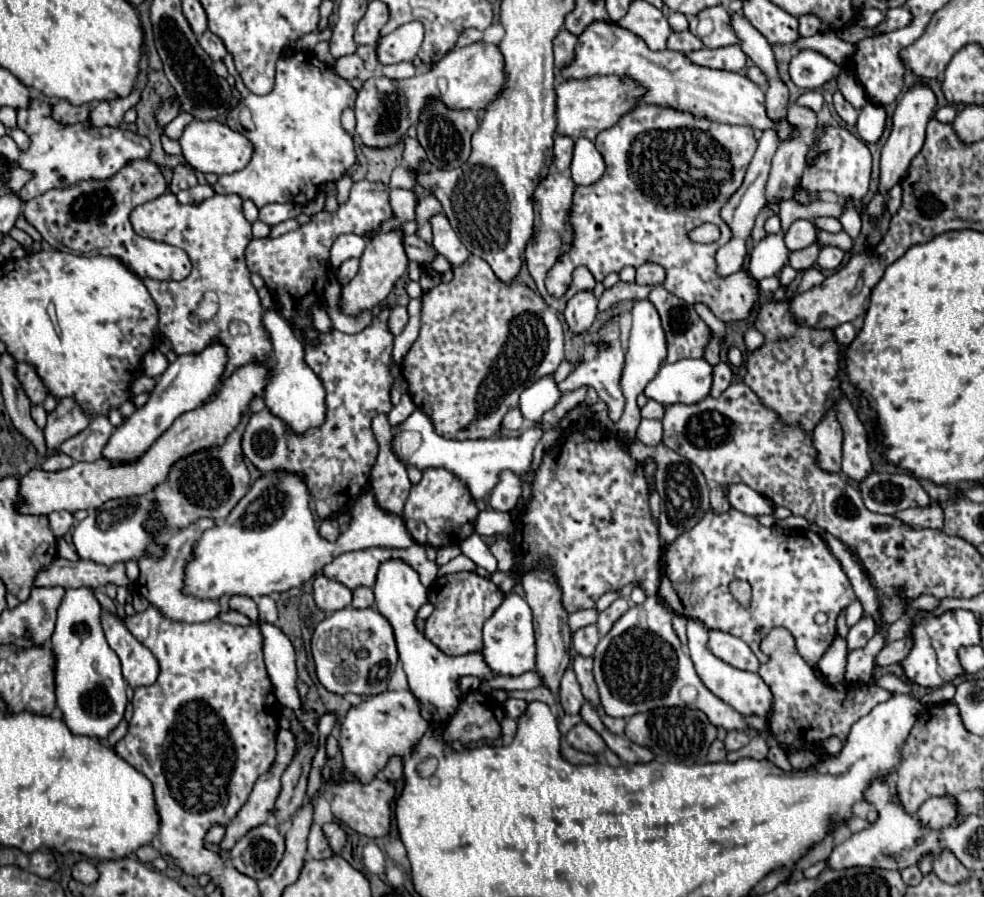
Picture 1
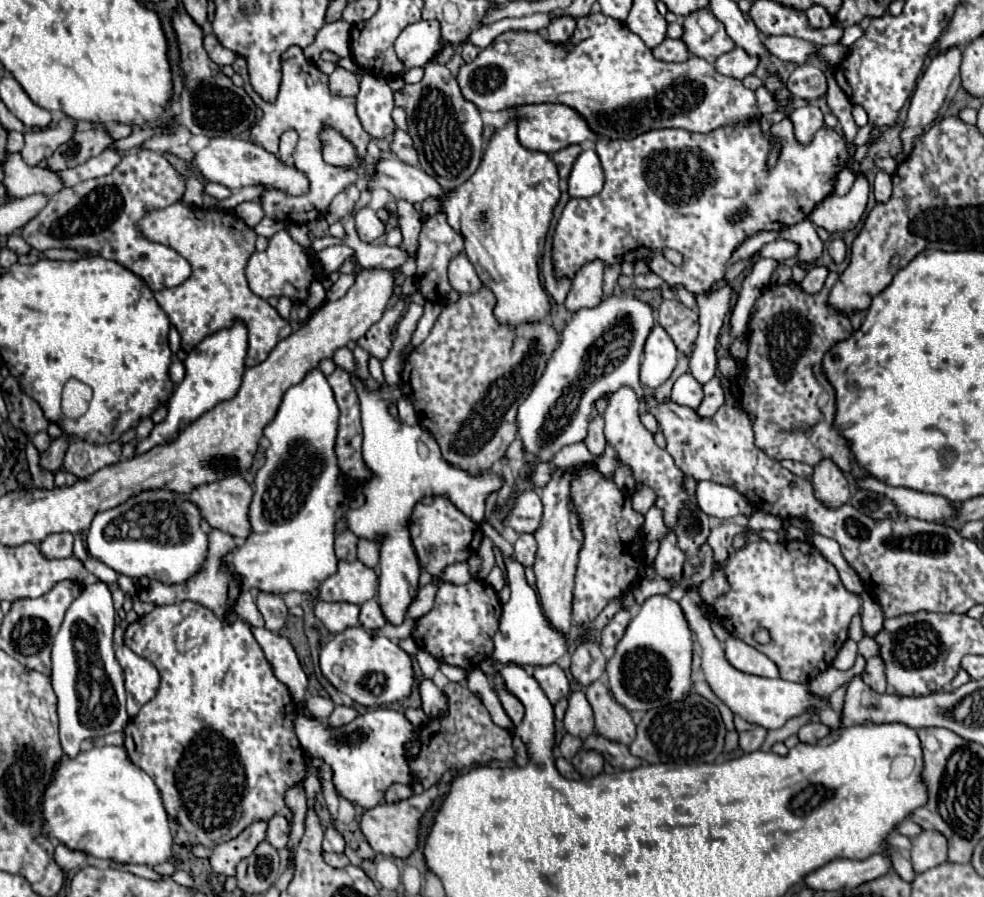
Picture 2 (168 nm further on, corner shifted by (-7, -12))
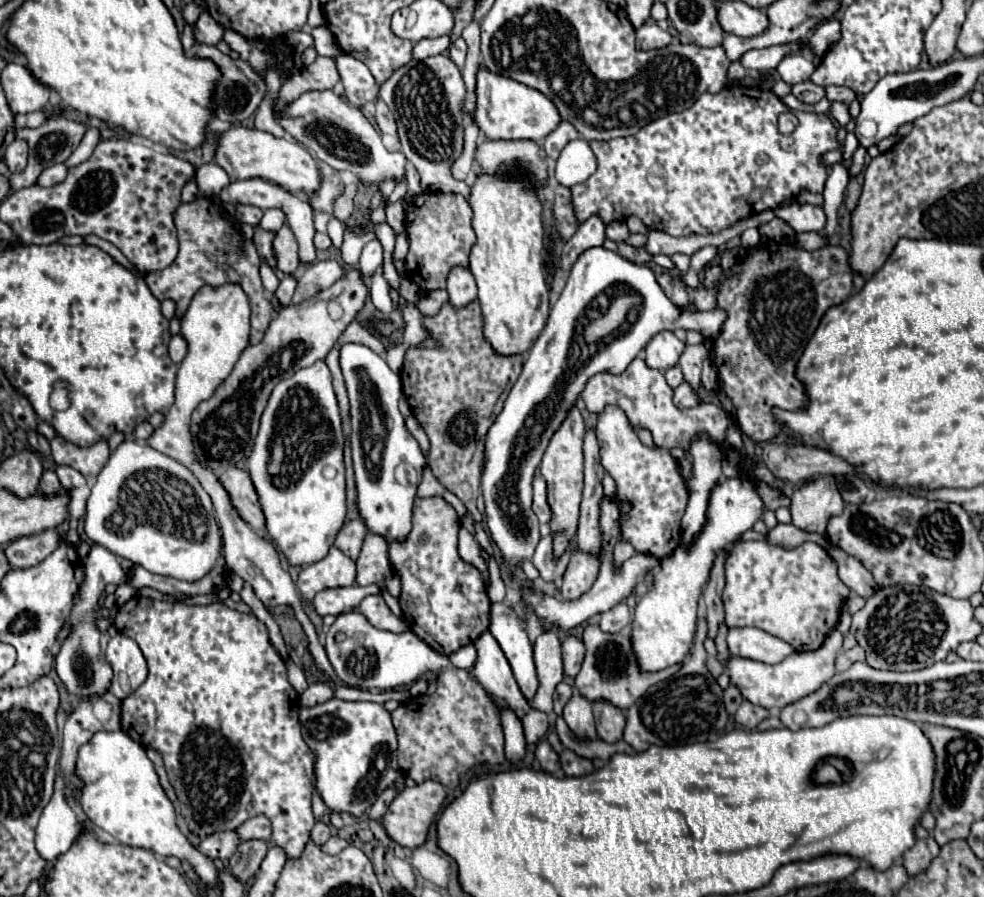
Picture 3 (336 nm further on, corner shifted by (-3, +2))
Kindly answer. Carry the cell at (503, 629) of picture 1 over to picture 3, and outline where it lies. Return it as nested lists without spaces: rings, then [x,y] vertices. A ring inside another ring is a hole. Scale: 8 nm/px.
[[[603,496],[601,504],[599,504],[599,526],[601,526],[601,532],[603,532],[603,560],[601,560],[601,568],[599,568],[599,576],[597,576],[595,584],[579,600],[575,600],[575,602],[559,602],[559,600],[555,600],[551,596],[535,592],[535,590],[523,590],[523,604],[531,606],[535,610],[535,614],[543,618],[547,630],[551,630],[553,626],[571,630],[571,628],[579,626],[581,622],[589,620],[593,614],[609,610],[611,606],[623,602],[635,590],[635,586],[645,580],[645,576],[649,574],[649,570],[653,570],[655,566],[659,566],[659,560],[655,556],[651,556],[651,554],[637,554],[637,556],[625,560],[619,568],[615,568],[615,562],[613,562],[613,544],[615,544],[615,538],[617,538],[617,532],[615,532],[617,518],[619,518],[617,504],[609,496]]]

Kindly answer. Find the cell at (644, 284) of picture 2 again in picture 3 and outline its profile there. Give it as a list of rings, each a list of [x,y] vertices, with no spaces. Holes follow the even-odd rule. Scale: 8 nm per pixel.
[[[619,242],[617,244],[617,250],[619,250],[619,254],[623,254],[623,258],[627,258],[631,262],[647,264],[651,260],[651,254],[645,248],[635,248],[635,246],[627,244],[627,242]]]

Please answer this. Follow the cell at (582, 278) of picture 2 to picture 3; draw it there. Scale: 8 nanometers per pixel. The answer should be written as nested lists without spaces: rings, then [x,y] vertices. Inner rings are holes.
[[[591,216],[587,220],[583,220],[577,228],[577,232],[561,246],[561,256],[559,256],[559,266],[563,270],[571,268],[571,262],[575,262],[575,258],[587,250],[587,246],[601,246],[605,238],[605,224],[599,216]]]

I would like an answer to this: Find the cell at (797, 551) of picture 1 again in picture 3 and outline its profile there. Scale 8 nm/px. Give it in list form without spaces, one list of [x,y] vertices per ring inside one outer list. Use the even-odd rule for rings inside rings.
[[[737,542],[727,558],[727,584],[723,590],[725,624],[729,628],[755,626],[769,634],[783,638],[795,650],[817,650],[823,638],[837,626],[841,606],[847,600],[849,590],[837,576],[837,566],[831,556],[817,544],[805,542],[795,550],[783,550],[779,546],[761,542]]]

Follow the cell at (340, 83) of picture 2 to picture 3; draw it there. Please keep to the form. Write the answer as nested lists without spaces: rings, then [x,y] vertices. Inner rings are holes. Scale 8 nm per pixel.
[[[317,56],[317,60],[305,68],[301,68],[299,72],[291,74],[283,86],[281,86],[281,100],[291,102],[291,98],[299,98],[299,94],[307,92],[307,90],[329,90],[335,88],[335,84],[339,82],[339,72],[335,66],[333,58],[325,58],[325,56]]]

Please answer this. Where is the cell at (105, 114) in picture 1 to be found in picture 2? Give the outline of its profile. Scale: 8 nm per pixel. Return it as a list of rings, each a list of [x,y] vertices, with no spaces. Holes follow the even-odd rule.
[[[93,126],[91,130],[79,130],[67,144],[59,146],[47,160],[45,166],[49,170],[63,170],[75,164],[83,164],[85,160],[101,154],[103,150],[111,148],[115,138],[111,138],[103,128]]]

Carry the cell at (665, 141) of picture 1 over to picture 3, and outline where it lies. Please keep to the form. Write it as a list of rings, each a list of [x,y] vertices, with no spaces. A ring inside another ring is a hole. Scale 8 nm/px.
[[[731,84],[717,94],[701,94],[691,108],[657,118],[635,136],[591,142],[589,146],[597,156],[597,170],[585,182],[571,188],[577,220],[583,222],[583,218],[599,214],[609,224],[637,216],[649,230],[663,230],[671,236],[717,234],[751,216],[755,210],[773,210],[779,202],[791,202],[805,188],[823,192],[829,170],[821,164],[821,154],[839,146],[837,126],[829,114],[793,110],[799,126],[793,134],[783,136],[777,130],[777,116],[783,112],[789,112],[789,108],[771,90]]]

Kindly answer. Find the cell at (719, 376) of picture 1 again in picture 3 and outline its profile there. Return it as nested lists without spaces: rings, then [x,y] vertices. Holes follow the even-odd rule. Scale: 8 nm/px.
[[[685,382],[677,386],[677,390],[673,392],[673,402],[677,408],[691,408],[695,404],[699,404],[699,398],[697,398],[697,392],[691,390],[691,386],[687,386]]]

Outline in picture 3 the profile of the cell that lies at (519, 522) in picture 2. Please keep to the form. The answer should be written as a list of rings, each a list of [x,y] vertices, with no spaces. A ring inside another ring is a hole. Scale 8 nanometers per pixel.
[[[539,474],[535,476],[535,482],[533,482],[533,510],[541,522],[551,520],[551,508],[547,504],[547,484],[545,484],[545,478]]]

